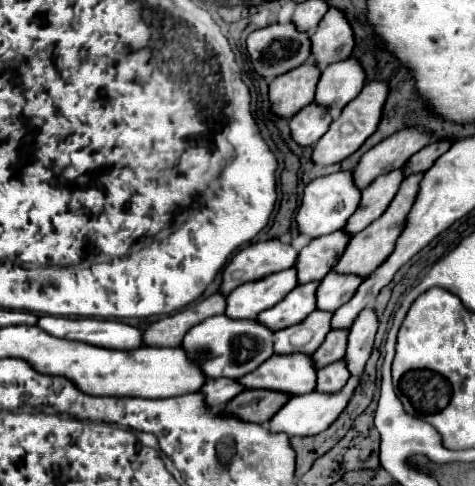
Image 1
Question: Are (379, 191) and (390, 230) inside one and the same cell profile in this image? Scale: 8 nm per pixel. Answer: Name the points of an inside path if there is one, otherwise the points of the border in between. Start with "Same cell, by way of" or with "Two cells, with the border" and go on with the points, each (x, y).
Two cells, with the border (351, 237), (367, 228), (374, 220), (382, 216), (388, 209), (388, 206), (390, 206), (394, 196), (398, 193), (405, 177)

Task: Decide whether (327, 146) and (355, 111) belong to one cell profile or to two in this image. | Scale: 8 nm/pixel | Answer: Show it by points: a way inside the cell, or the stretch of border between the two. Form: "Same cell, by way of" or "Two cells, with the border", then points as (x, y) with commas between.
Same cell, by way of (336, 128)

